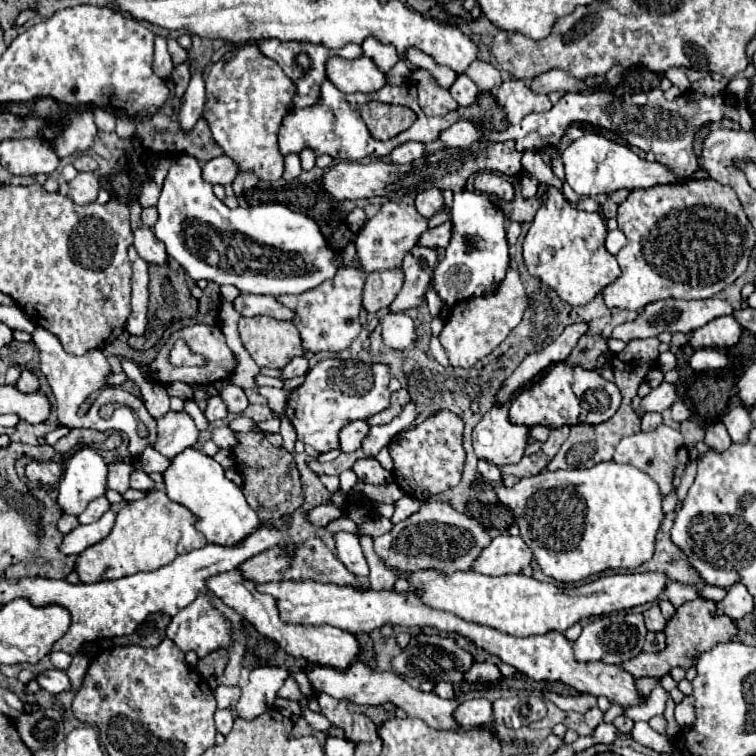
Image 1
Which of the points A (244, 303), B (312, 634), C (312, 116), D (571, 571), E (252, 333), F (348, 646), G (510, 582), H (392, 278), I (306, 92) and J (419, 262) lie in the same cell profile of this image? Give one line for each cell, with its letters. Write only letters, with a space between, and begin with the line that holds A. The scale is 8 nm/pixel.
A
B F
C
D
E
G
H
I
J

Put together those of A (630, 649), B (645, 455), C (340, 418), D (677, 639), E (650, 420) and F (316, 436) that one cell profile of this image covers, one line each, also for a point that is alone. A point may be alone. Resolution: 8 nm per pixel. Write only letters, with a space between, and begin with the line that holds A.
A
B
C F
D
E

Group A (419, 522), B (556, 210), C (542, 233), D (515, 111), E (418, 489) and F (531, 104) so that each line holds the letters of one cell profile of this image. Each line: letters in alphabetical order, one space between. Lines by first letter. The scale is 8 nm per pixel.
A
B C
D F
E

